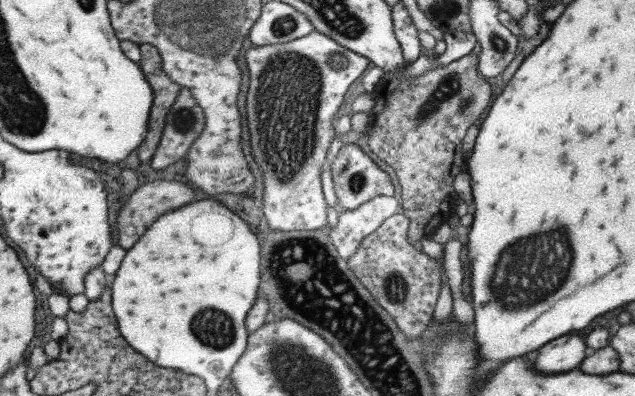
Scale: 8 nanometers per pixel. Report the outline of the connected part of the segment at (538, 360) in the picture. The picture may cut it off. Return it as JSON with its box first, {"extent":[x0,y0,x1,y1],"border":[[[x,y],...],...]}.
{"extent":[531,333,588,373],"border":[[[566,333],[541,345],[531,354],[531,361],[540,373],[562,373],[578,367],[588,351],[578,333]]]}

